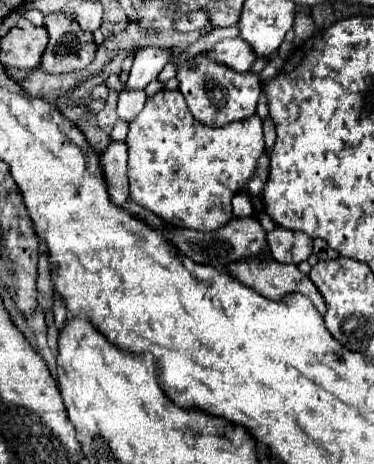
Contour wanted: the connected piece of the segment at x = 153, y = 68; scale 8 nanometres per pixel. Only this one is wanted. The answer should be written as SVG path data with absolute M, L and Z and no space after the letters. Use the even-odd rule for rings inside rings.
M147 46L141 48L135 54L129 78L125 82L125 90L143 90L149 82L157 78L157 74L163 70L163 66L169 60L171 50L163 50L159 46Z

